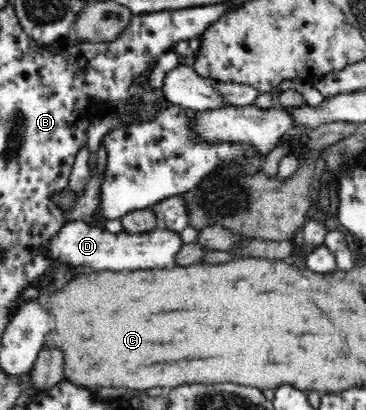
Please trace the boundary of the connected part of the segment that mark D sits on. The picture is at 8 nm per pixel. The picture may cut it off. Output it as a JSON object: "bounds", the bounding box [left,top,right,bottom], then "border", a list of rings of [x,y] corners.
{"bounds":[43,220,183,272],"border":[[[75,220],[64,224],[59,233],[52,236],[43,249],[48,257],[69,263],[73,267],[91,267],[96,271],[129,272],[174,268],[177,253],[183,244],[179,232],[165,227],[156,227],[154,230],[145,233],[129,234],[121,231],[116,234],[106,229],[102,230],[99,226]]]}

